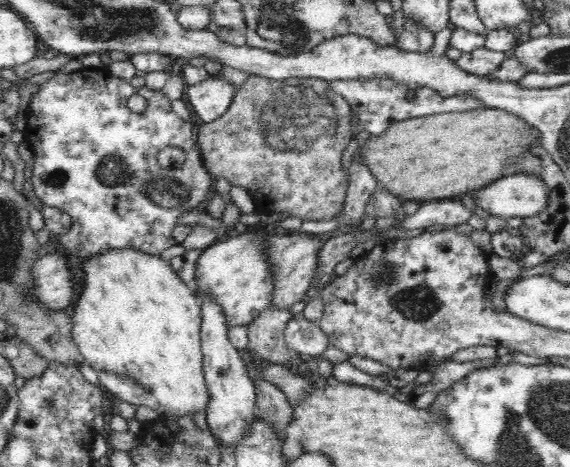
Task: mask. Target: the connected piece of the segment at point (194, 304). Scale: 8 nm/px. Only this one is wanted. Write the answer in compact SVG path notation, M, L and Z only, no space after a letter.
M108 249L98 254L84 258L81 263L82 270L82 291L76 300L74 314L72 314L72 341L78 345L80 355L84 357L86 364L89 364L100 380L100 384L110 396L117 396L130 404L148 406L156 410L159 416L168 418L179 417L180 415L190 415L194 412L205 412L209 395L204 381L204 356L202 353L202 340L200 332L202 330L201 300L195 292L190 290L186 283L180 279L176 271L170 266L170 263L164 261L160 255L153 255L140 252L138 249Z

